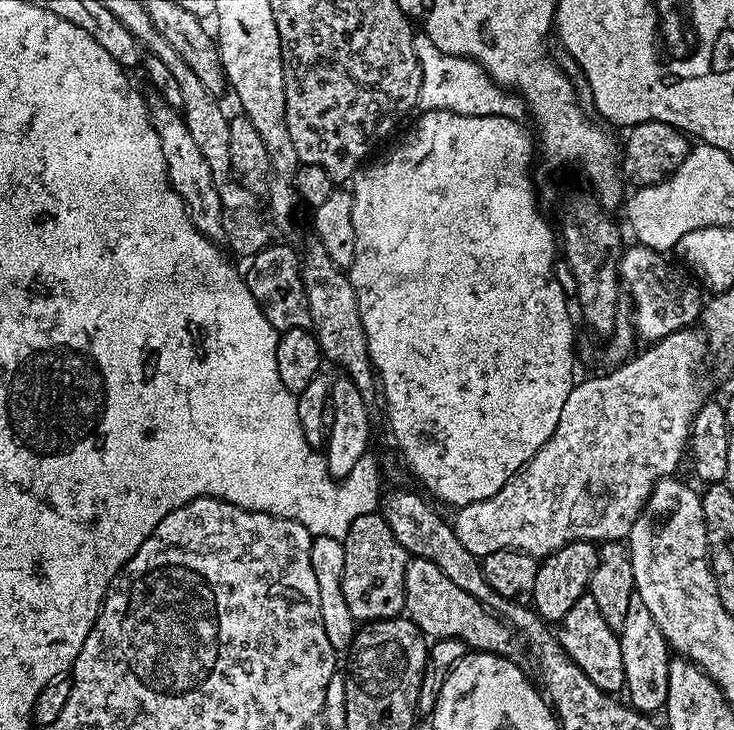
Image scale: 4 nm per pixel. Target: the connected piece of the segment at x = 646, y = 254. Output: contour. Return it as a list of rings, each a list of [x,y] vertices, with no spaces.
[[[633,243],[632,248],[625,247],[620,257],[620,267],[618,269],[623,287],[632,295],[632,304],[636,307],[636,320],[634,319],[634,332],[640,336],[644,342],[655,342],[666,338],[672,332],[677,332],[683,328],[695,325],[702,316],[702,299],[700,292],[702,288],[699,283],[687,271],[675,268],[668,261],[669,257],[662,252],[656,252],[652,248],[647,248],[645,244]]]

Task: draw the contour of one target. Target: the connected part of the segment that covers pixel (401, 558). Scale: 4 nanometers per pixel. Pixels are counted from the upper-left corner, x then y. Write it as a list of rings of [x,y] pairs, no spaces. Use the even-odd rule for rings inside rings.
[[[379,511],[362,514],[362,518],[354,518],[350,522],[350,530],[344,539],[346,550],[346,566],[342,570],[342,595],[346,598],[346,606],[350,606],[350,614],[358,622],[369,620],[391,620],[393,616],[404,612],[404,571],[410,559],[408,551],[400,545],[398,538],[390,530]]]

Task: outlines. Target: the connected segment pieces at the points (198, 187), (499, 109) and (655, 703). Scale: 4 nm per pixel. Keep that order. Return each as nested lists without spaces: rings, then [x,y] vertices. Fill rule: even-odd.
[[[158,95],[147,97],[148,117],[158,134],[158,142],[162,142],[162,158],[166,158],[166,174],[172,189],[182,198],[184,211],[192,220],[196,231],[209,238],[220,238],[224,235],[222,226],[222,202],[212,177],[210,165],[207,164],[202,150],[190,135],[190,126],[186,126],[183,115],[177,109],[171,108]]]
[[[423,34],[413,35],[412,41],[414,54],[422,72],[419,102],[421,109],[441,108],[447,112],[467,116],[509,116],[512,120],[520,120],[525,115],[525,101],[519,95],[509,94],[499,84],[495,84],[478,61],[468,56],[446,54]]]
[[[634,596],[628,608],[624,626],[618,633],[622,646],[625,691],[629,705],[637,712],[656,714],[667,705],[669,696],[669,662],[671,649],[654,616],[640,597]]]

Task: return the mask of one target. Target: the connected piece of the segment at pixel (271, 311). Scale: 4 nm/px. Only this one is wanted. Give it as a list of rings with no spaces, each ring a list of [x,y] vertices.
[[[273,242],[256,256],[247,261],[248,272],[243,273],[244,280],[248,283],[250,294],[254,294],[254,302],[262,310],[266,322],[282,333],[286,330],[311,329],[310,306],[306,302],[306,290],[302,282],[302,256],[295,252],[288,244]]]

